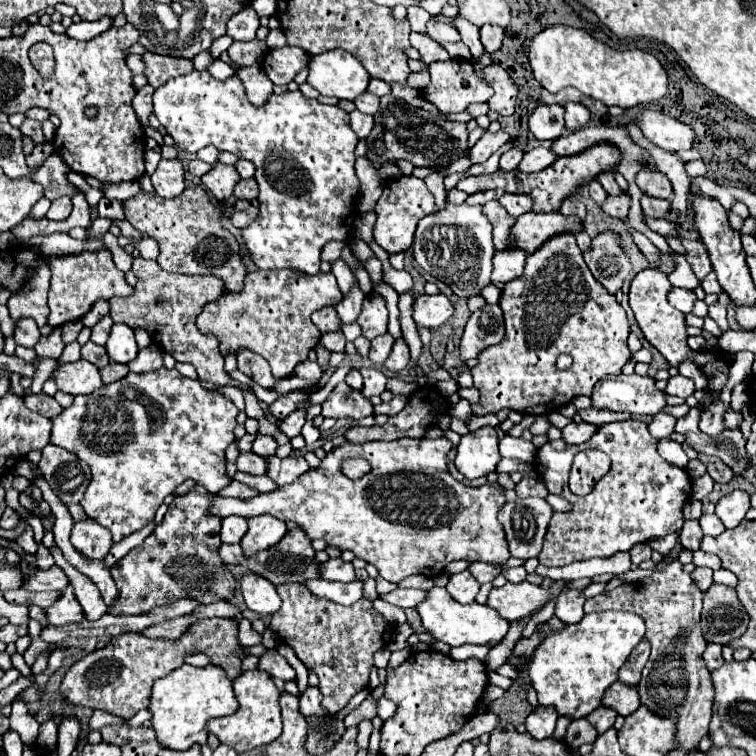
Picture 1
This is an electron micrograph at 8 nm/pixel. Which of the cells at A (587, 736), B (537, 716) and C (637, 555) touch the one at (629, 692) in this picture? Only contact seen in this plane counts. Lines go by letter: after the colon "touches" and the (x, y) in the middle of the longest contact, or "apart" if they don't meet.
A: apart
B: apart
C: apart

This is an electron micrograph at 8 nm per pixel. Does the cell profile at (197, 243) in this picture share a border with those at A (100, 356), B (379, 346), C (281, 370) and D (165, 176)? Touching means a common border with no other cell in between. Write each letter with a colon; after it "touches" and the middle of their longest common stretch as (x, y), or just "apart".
A: apart
B: apart
C: touches (242, 287)
D: touches (172, 196)

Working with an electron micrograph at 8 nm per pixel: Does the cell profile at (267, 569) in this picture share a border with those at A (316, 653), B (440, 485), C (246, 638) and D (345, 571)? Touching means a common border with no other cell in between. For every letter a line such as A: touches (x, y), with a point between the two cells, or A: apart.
A: touches (292, 582)
B: touches (304, 531)
C: apart
D: touches (320, 569)

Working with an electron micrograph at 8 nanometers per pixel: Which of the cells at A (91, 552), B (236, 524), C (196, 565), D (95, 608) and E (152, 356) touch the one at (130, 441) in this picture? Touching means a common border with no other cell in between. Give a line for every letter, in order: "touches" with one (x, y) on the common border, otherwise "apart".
A: touches (102, 526)
B: apart
C: touches (207, 489)
D: apart
E: touches (145, 371)

